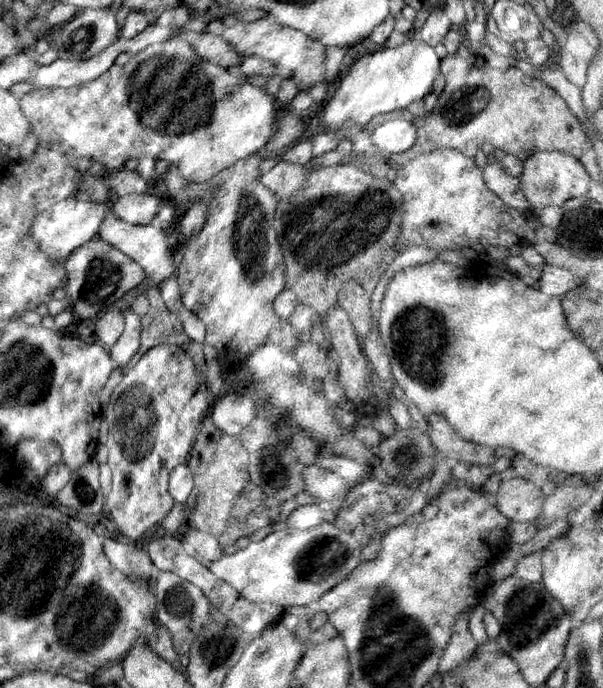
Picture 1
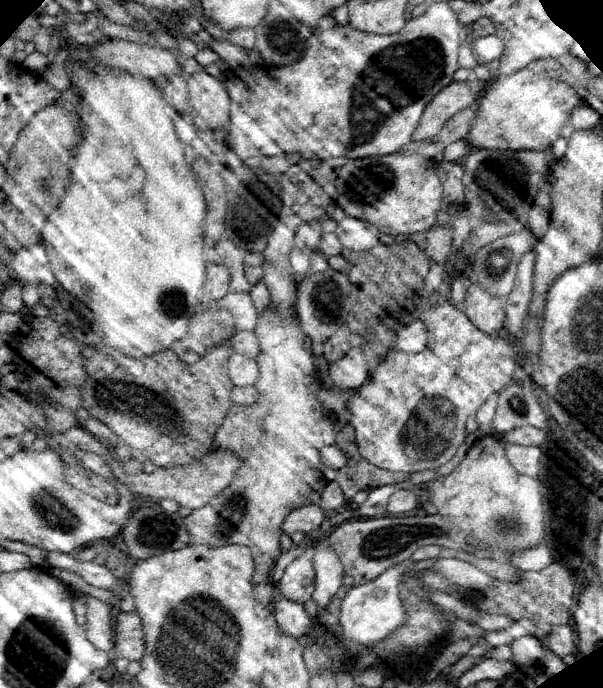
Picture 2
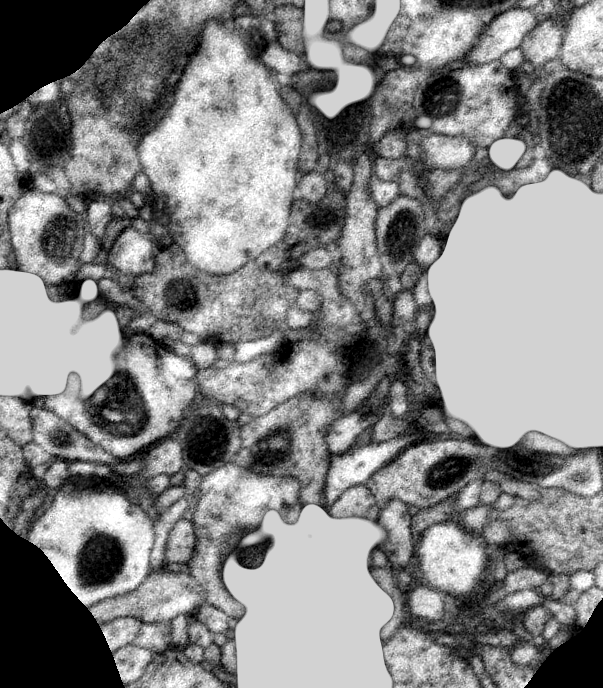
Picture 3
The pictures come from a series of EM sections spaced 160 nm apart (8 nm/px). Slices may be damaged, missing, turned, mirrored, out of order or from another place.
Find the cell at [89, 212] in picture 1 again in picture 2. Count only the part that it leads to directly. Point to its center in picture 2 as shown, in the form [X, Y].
[368, 612]

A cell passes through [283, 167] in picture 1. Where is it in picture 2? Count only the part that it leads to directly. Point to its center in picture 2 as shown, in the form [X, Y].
[192, 485]

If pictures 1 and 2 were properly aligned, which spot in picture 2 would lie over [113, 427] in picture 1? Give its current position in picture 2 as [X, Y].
[461, 437]

